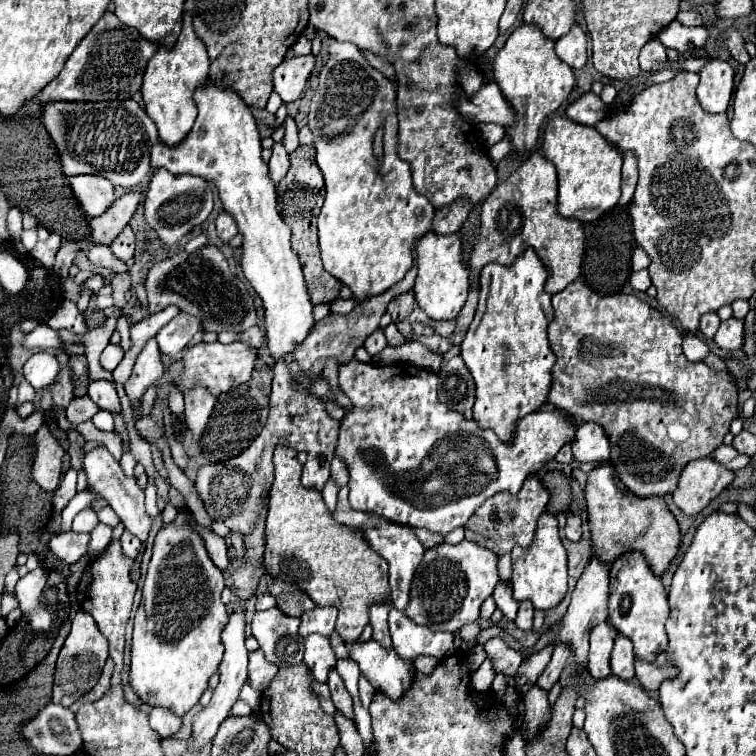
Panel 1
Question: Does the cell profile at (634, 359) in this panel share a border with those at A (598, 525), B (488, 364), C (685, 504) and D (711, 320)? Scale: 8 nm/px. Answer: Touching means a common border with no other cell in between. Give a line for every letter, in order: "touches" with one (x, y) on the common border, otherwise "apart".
A: touches (627, 489)
B: touches (551, 349)
C: touches (685, 467)
D: apart

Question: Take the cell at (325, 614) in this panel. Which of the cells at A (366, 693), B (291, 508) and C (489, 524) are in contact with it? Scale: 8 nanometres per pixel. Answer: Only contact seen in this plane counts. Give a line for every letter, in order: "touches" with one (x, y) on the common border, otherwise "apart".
A: apart
B: touches (336, 609)
C: apart

